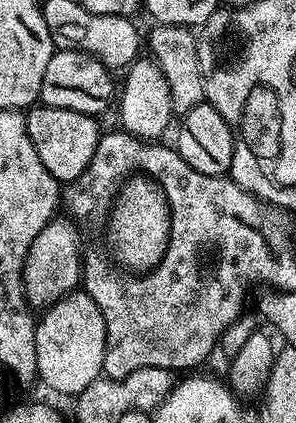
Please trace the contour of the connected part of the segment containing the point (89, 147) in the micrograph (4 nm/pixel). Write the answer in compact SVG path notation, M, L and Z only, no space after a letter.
M36 104L27 111L26 132L30 136L30 144L34 144L38 160L42 160L46 172L50 172L50 176L54 176L57 182L75 183L76 178L86 172L102 133L102 127L96 122L99 121L93 115L70 112L70 108Z

